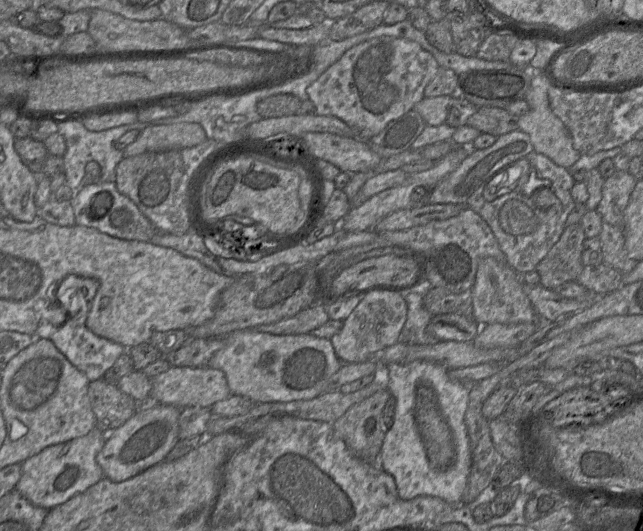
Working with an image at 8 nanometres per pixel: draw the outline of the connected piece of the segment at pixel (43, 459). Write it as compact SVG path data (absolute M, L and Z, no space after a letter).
M95 427L85 436L46 447L21 464L22 474L15 490L34 505L49 511L65 503L104 478L97 456L106 439L107 435Z

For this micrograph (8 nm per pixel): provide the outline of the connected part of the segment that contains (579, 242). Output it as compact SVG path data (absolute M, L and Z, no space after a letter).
M580 223L565 226L559 240L537 265L540 286L554 290L577 280L584 267L582 252L585 240Z

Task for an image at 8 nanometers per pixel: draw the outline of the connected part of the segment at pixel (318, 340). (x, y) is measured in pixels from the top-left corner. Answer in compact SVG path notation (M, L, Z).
M243 329L226 336L226 345L213 354L207 366L225 373L231 394L248 397L256 404L313 399L327 391L329 380L343 364L330 339L310 333L275 335L256 329Z

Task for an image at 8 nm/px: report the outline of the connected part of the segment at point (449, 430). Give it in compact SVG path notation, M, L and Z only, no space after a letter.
M417 360L386 367L387 389L397 400L392 426L387 430L378 465L394 478L403 500L419 496L440 498L460 505L472 466L465 413L470 385L453 381L444 366Z

